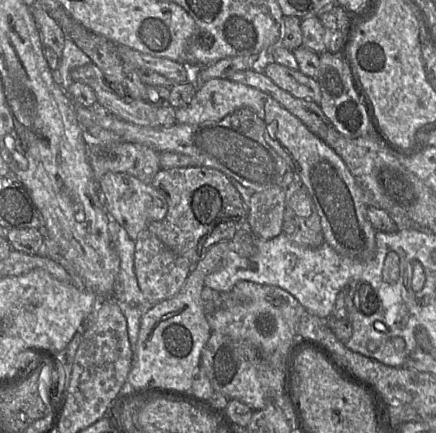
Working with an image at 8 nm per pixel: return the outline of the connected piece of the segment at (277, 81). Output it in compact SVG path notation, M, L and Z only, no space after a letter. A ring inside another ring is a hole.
M275 62L267 64L263 73L275 85L292 96L299 99L311 100L319 105L322 95L316 79L304 75L299 70L293 70Z

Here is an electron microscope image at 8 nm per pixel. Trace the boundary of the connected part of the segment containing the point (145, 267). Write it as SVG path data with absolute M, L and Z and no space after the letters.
M147 229L135 241L134 271L138 286L150 305L174 297L192 271L192 265L174 253Z

